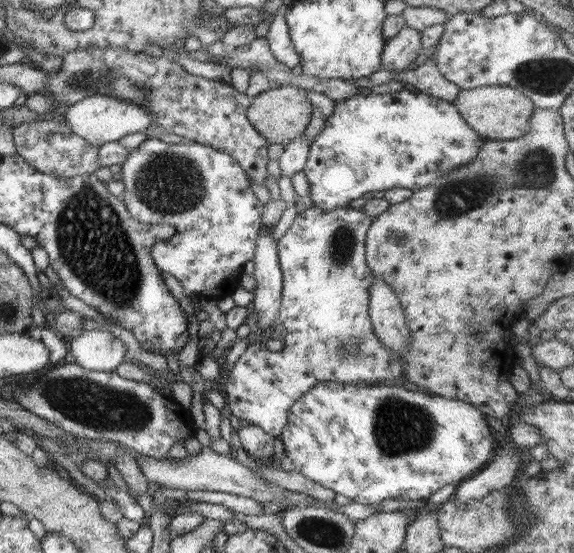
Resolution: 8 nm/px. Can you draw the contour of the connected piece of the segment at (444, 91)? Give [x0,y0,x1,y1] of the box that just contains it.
[396,61,462,102]

